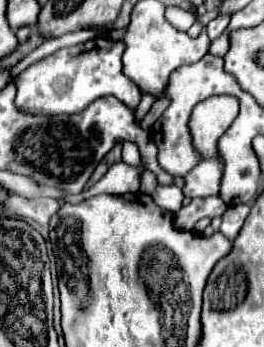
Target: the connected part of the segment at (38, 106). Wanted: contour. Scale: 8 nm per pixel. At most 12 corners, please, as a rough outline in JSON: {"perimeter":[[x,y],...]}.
{"perimeter":[[122,41],[60,49],[16,79],[22,113],[80,113],[142,95],[122,73]]}

